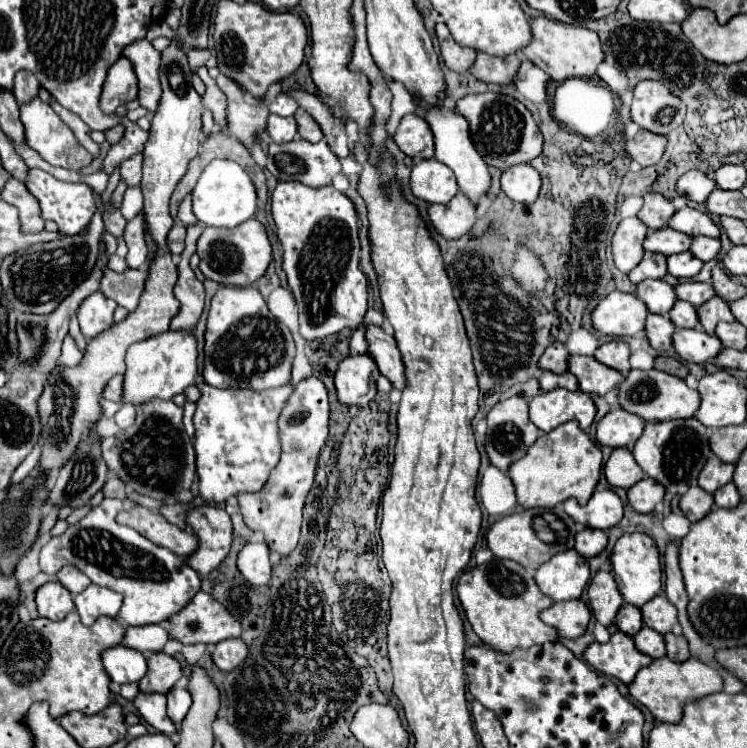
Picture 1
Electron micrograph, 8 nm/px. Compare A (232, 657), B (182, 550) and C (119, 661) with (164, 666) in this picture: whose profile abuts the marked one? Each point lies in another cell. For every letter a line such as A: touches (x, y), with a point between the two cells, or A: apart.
A: apart
B: apart
C: touches (147, 669)

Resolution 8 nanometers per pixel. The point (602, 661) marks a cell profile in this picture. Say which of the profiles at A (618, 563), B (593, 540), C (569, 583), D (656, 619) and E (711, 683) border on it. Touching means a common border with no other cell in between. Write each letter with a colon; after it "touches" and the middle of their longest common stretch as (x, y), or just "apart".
A: apart
B: apart
C: apart
D: apart
E: touches (639, 671)

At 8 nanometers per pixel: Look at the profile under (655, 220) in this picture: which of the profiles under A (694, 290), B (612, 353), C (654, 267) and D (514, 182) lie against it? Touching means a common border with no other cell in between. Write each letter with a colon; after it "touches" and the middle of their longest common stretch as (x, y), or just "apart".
A: apart
B: apart
C: apart
D: apart

